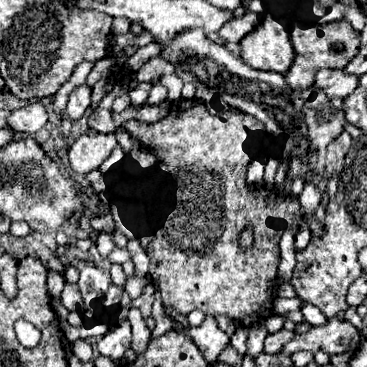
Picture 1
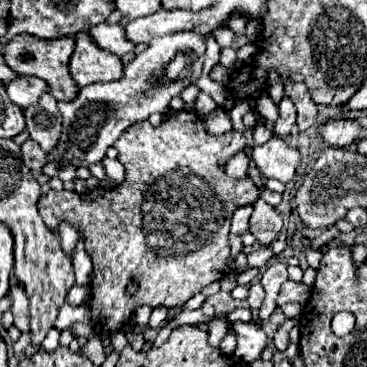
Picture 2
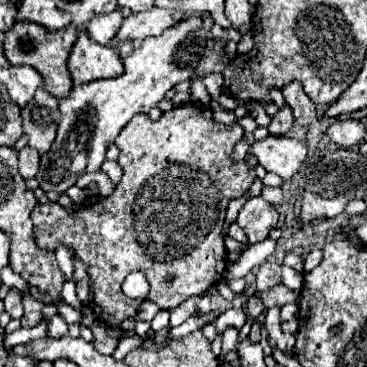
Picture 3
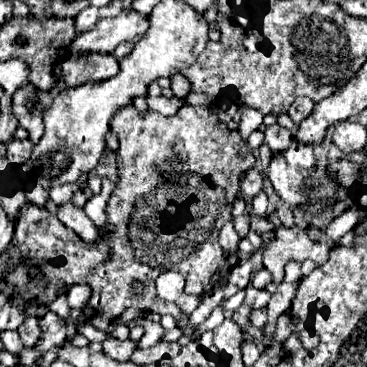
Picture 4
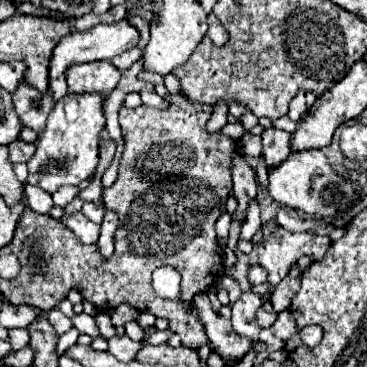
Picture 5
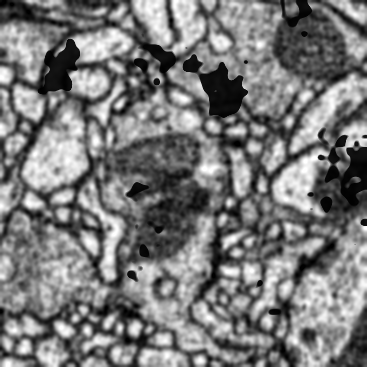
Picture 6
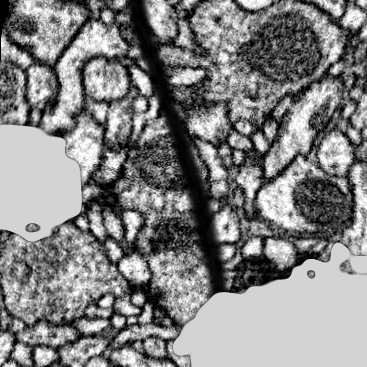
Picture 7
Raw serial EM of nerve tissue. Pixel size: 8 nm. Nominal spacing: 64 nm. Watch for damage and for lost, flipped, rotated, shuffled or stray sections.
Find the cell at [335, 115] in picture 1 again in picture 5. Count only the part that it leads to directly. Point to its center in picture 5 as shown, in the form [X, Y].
[33, 107]

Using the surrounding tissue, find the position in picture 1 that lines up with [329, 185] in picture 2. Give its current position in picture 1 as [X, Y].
[32, 182]

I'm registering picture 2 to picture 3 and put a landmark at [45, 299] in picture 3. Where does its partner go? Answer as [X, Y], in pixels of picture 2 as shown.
[51, 310]

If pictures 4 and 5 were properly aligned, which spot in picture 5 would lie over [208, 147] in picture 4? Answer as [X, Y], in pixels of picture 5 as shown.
[205, 147]

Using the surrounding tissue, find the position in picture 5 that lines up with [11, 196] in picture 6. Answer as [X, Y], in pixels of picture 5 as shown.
[19, 200]

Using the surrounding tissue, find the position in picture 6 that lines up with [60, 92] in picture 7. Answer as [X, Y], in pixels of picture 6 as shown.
[43, 100]

